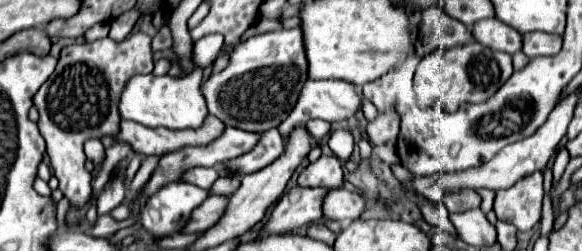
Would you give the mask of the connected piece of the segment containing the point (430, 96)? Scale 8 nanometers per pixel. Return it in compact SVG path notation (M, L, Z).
M478 42L464 44L460 48L450 50L434 50L426 54L416 68L414 76L414 92L418 102L432 102L434 106L454 112L462 102L484 102L492 96L510 76L512 72L512 58L510 54L494 52Z

